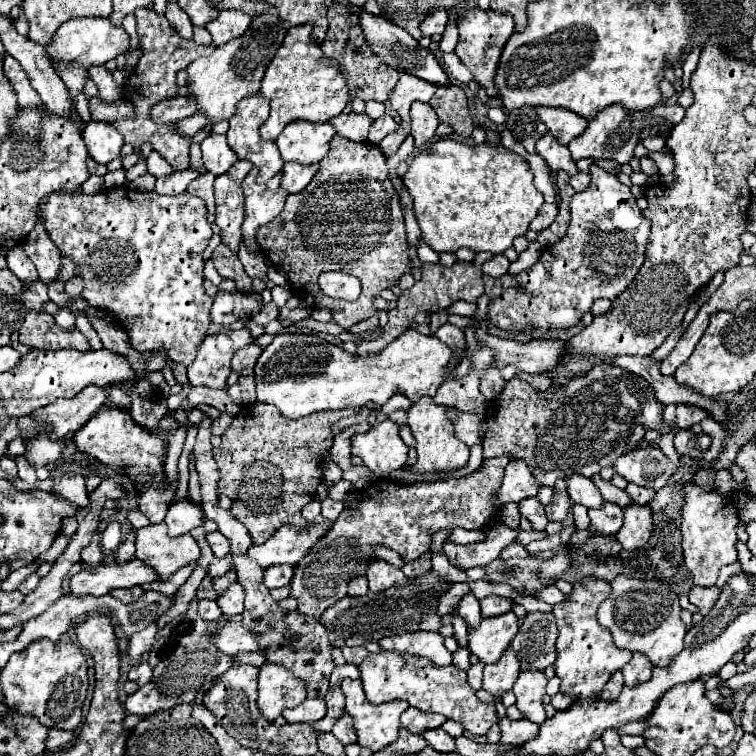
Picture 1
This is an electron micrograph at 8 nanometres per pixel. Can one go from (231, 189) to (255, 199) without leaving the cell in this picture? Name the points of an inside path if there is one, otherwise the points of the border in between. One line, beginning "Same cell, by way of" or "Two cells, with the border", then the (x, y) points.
Two cells, with the border (243, 242), (241, 228), (245, 219), (245, 197), (242, 191), (242, 183), (253, 167)

